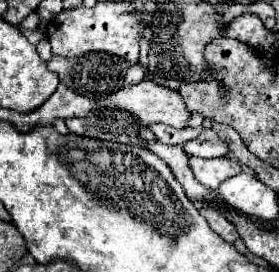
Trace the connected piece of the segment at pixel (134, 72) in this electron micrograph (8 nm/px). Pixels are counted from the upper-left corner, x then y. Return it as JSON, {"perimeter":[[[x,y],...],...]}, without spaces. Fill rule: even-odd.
{"perimeter":[[[135,64],[129,68],[127,76],[125,76],[125,86],[131,86],[131,84],[139,84],[143,80],[143,66],[141,64]]]}

